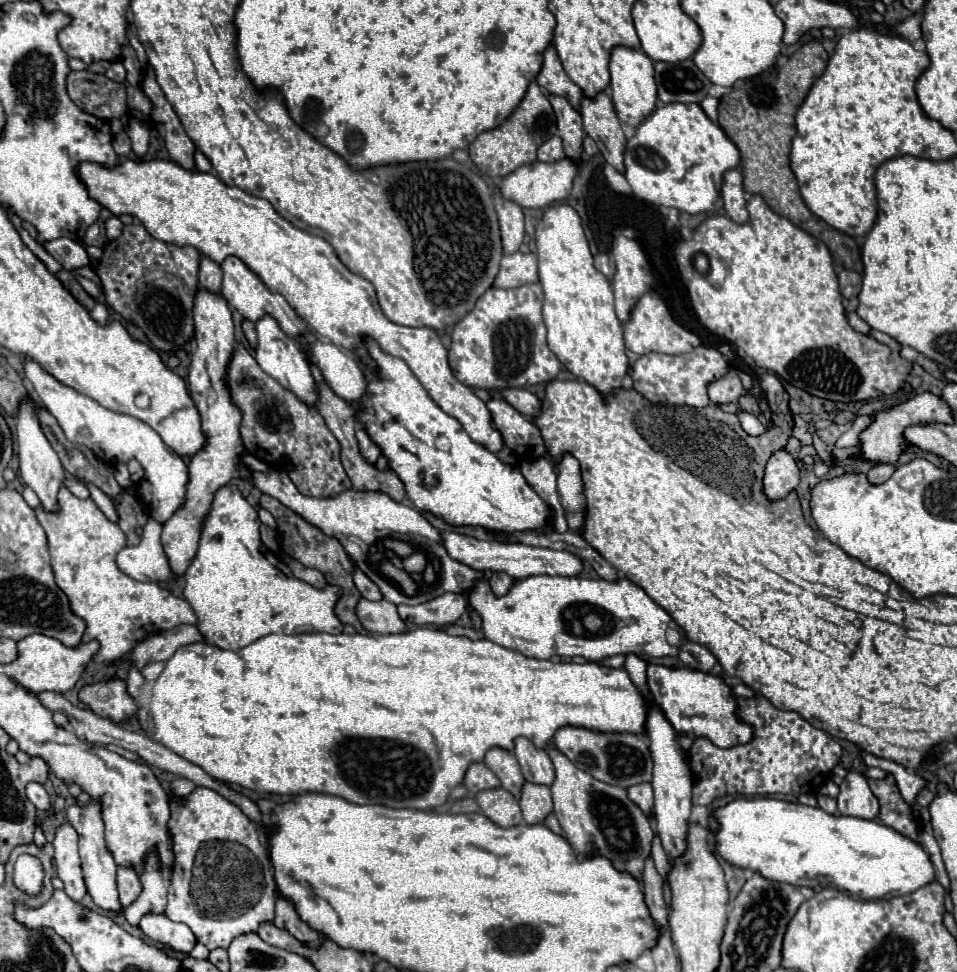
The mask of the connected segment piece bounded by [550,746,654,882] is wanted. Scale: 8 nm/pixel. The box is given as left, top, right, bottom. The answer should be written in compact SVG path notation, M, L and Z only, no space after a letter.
M554 746L550 748L550 758L556 768L556 780L550 786L554 800L554 814L560 820L564 838L570 842L576 858L586 860L594 854L600 854L608 858L618 872L626 872L638 882L642 882L644 862L650 858L650 848L654 840L654 828L650 820L626 796L626 790L620 790L620 786L608 786L606 782L596 782L596 778L578 770Z

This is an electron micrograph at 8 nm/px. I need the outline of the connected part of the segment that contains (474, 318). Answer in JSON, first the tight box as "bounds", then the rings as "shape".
{"bounds":[448,284,560,390],"shape":[[[524,284],[512,290],[486,290],[474,310],[454,326],[452,346],[448,350],[454,376],[466,386],[486,390],[524,388],[554,380],[560,372],[560,362],[546,342],[542,296],[540,284]]]}

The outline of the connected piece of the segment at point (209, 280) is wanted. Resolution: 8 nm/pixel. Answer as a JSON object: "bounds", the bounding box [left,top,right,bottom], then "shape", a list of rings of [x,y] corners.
{"bounds":[198,254,222,292],"shape":[[[204,254],[200,258],[198,278],[200,278],[200,286],[202,288],[208,288],[212,292],[220,292],[220,286],[222,286],[222,270],[220,270],[220,264],[216,264],[214,260],[210,260]]]}

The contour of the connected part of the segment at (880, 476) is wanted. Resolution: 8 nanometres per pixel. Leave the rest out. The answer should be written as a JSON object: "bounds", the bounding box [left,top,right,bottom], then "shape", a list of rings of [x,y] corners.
{"bounds":[868,464,896,486],"shape":[[[888,464],[872,466],[870,472],[868,472],[868,480],[872,482],[872,486],[880,486],[880,484],[884,484],[884,482],[892,476],[894,470],[896,470],[896,468],[894,468],[894,466],[888,466]]]}

